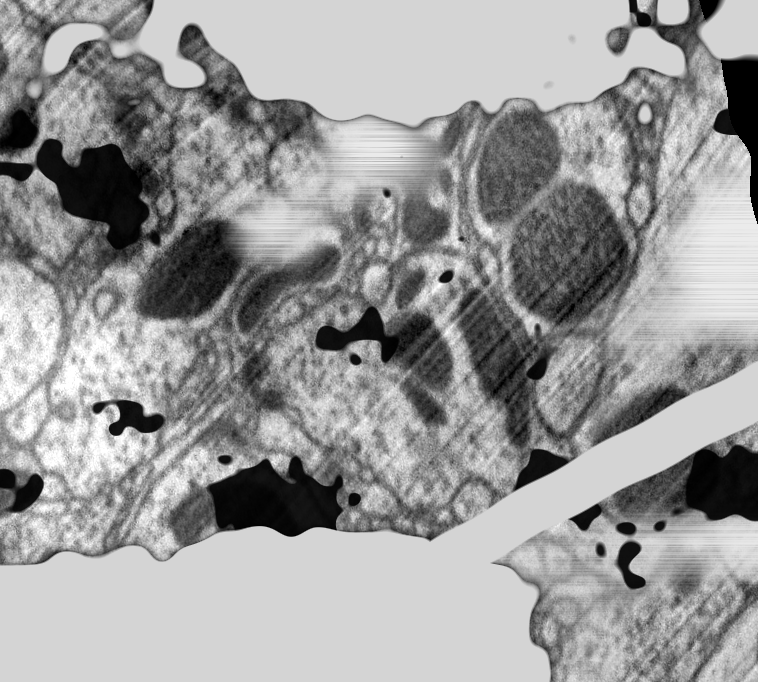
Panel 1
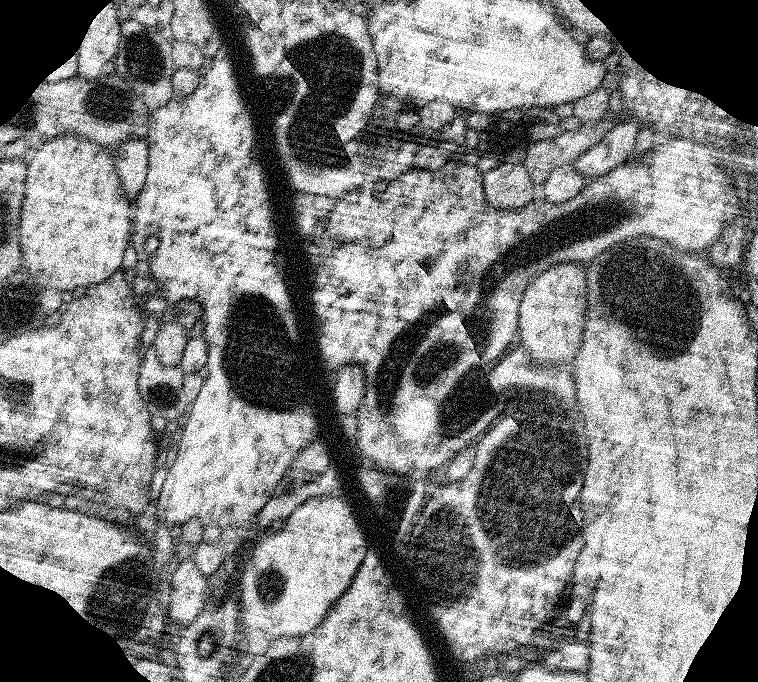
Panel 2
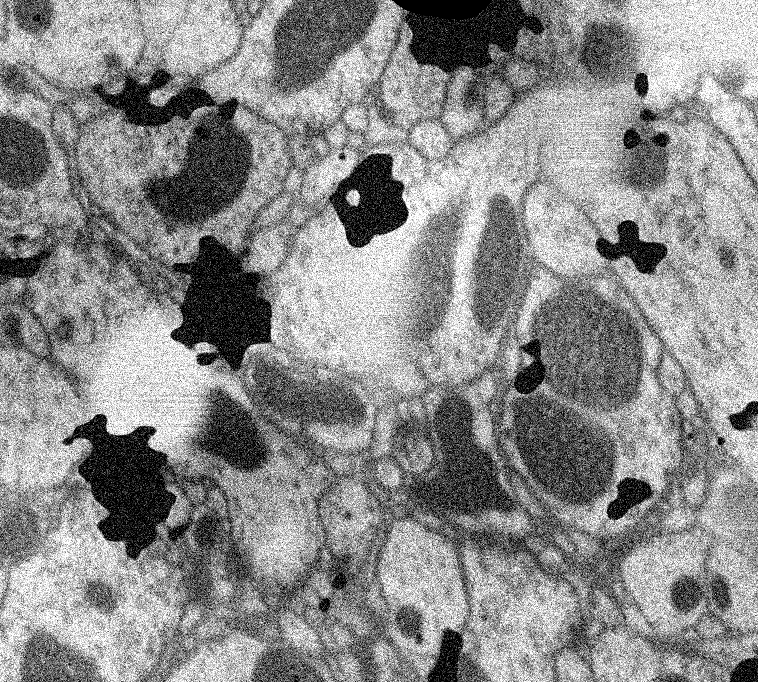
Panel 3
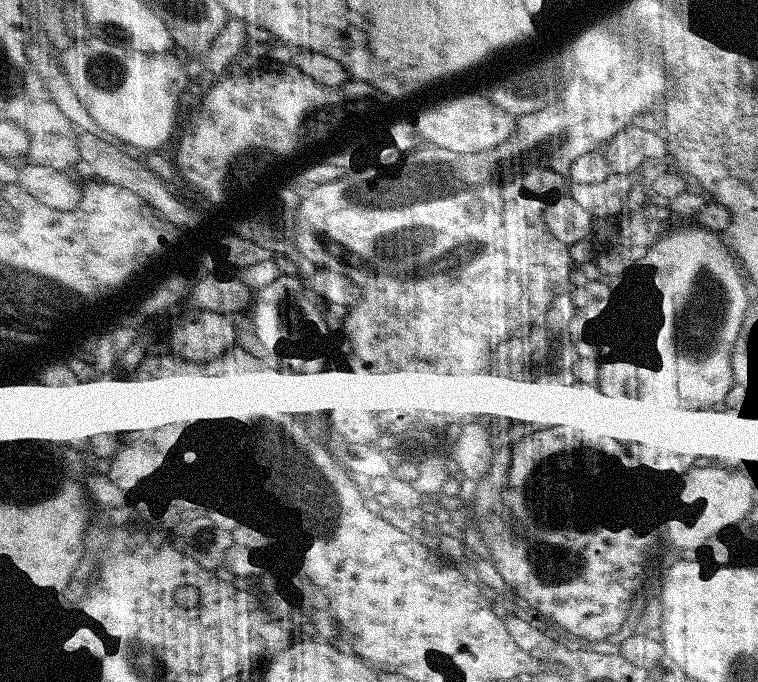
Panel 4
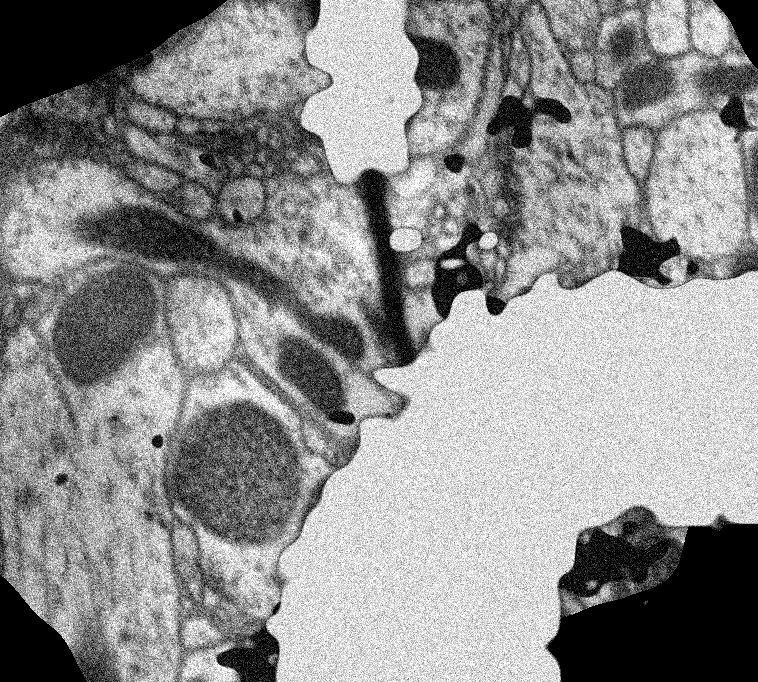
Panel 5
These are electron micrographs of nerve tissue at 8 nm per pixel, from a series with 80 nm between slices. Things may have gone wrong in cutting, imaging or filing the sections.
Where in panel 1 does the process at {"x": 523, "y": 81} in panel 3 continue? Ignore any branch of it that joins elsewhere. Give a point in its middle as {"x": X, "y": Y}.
{"x": 586, "y": 587}

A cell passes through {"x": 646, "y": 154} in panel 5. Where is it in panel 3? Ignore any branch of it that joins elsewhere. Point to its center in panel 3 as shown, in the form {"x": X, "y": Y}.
{"x": 14, "y": 326}

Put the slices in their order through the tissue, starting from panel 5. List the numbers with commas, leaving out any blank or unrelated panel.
5, 2, 4, 1, 3

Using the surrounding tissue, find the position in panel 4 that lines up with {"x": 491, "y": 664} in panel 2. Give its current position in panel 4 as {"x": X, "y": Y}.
{"x": 199, "y": 97}

